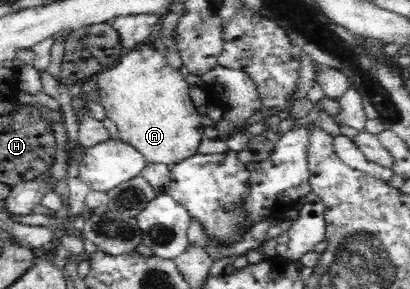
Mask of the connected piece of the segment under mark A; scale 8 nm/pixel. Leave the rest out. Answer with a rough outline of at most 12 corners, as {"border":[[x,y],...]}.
{"border":[[150,43],[94,76],[116,138],[174,166],[205,139]]}

